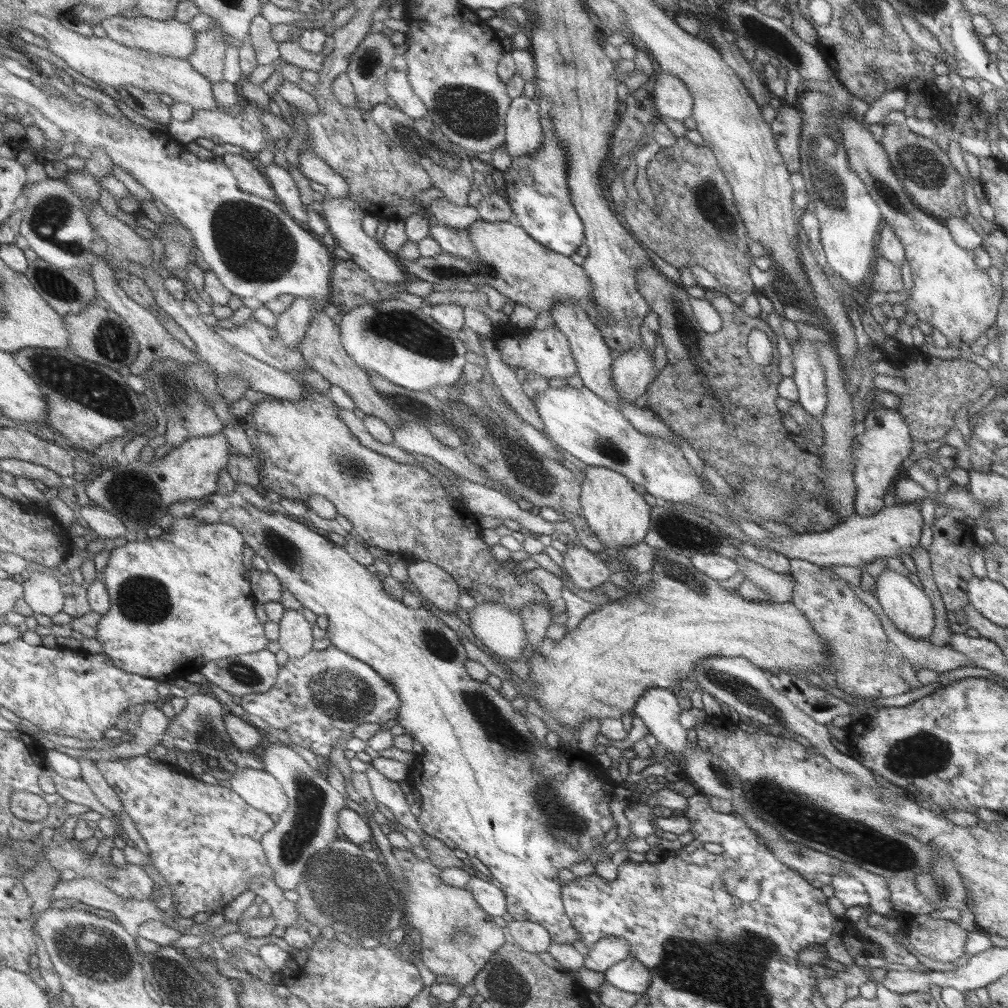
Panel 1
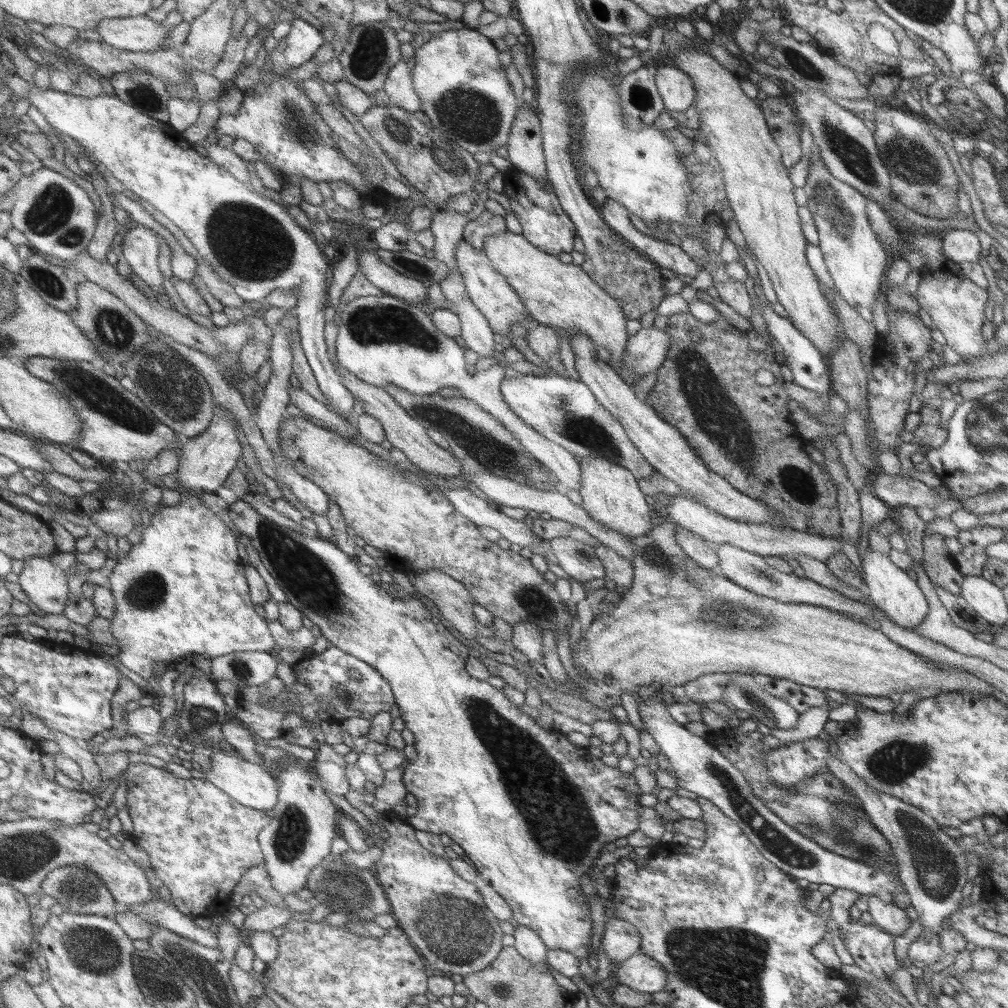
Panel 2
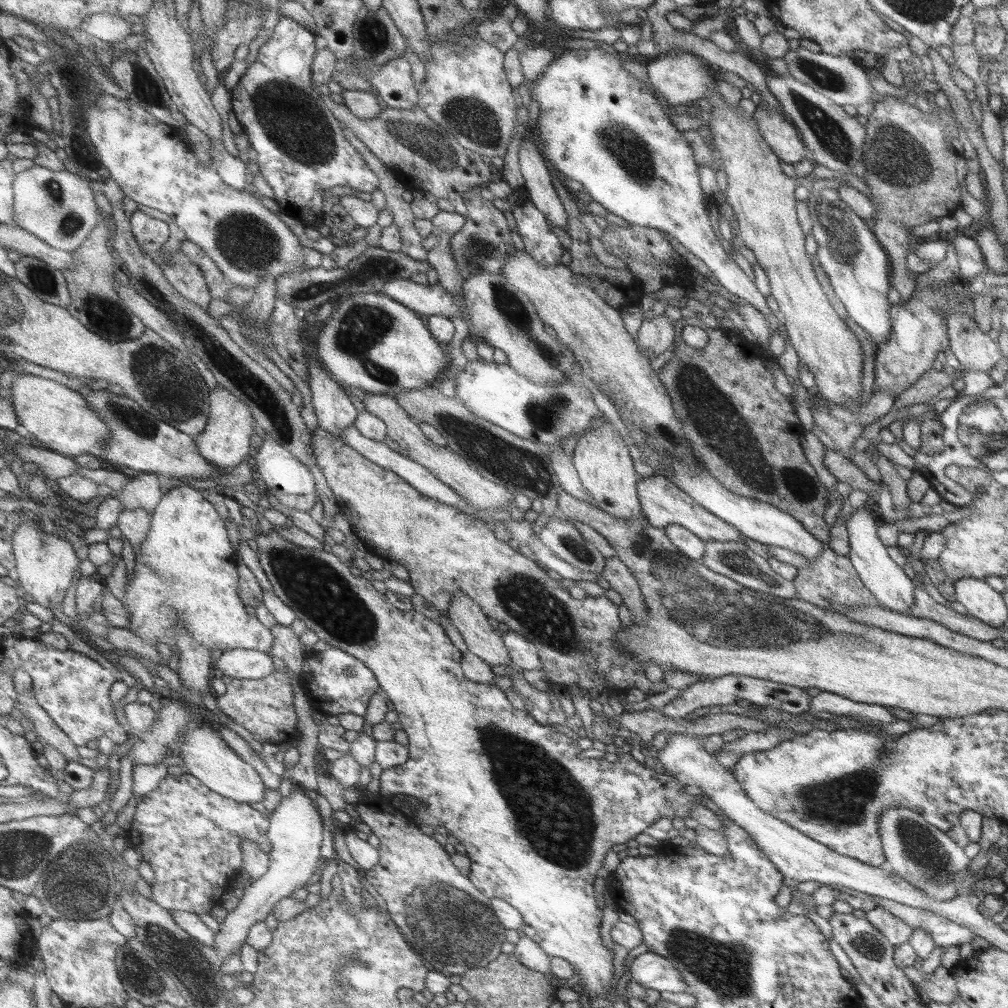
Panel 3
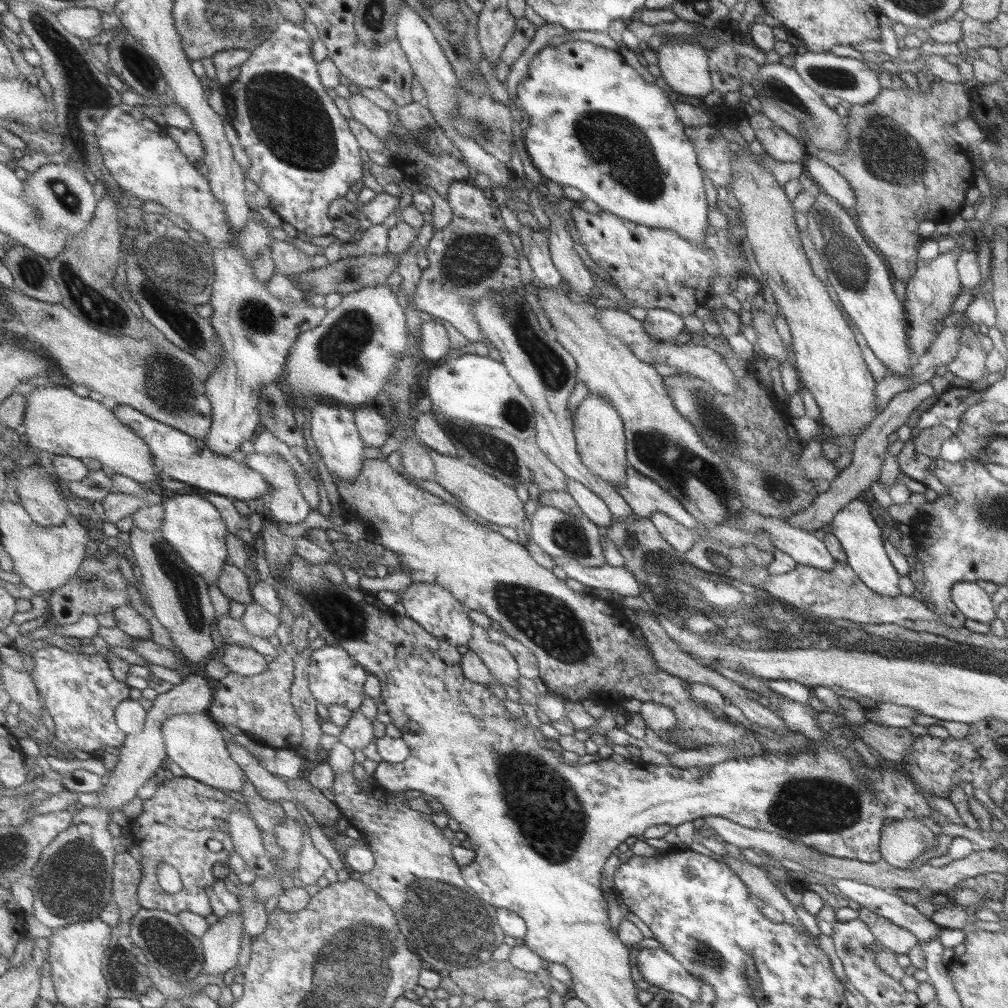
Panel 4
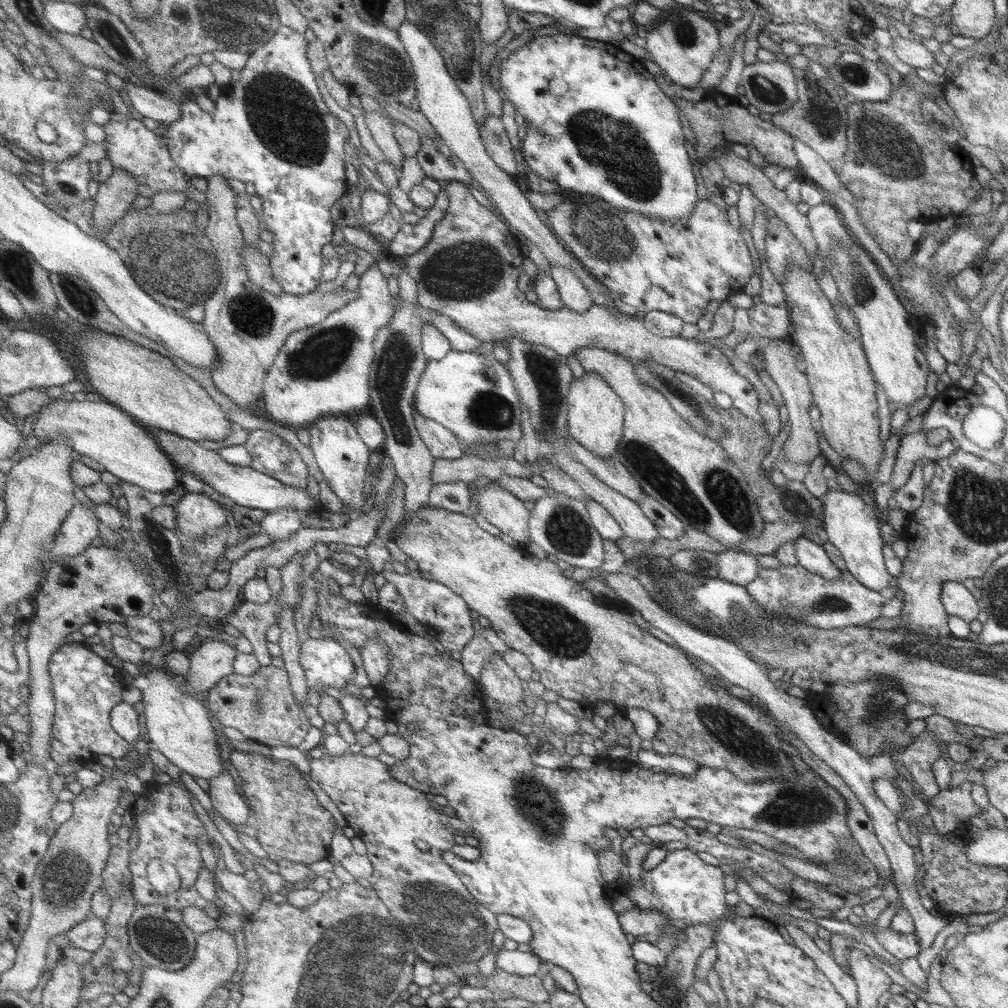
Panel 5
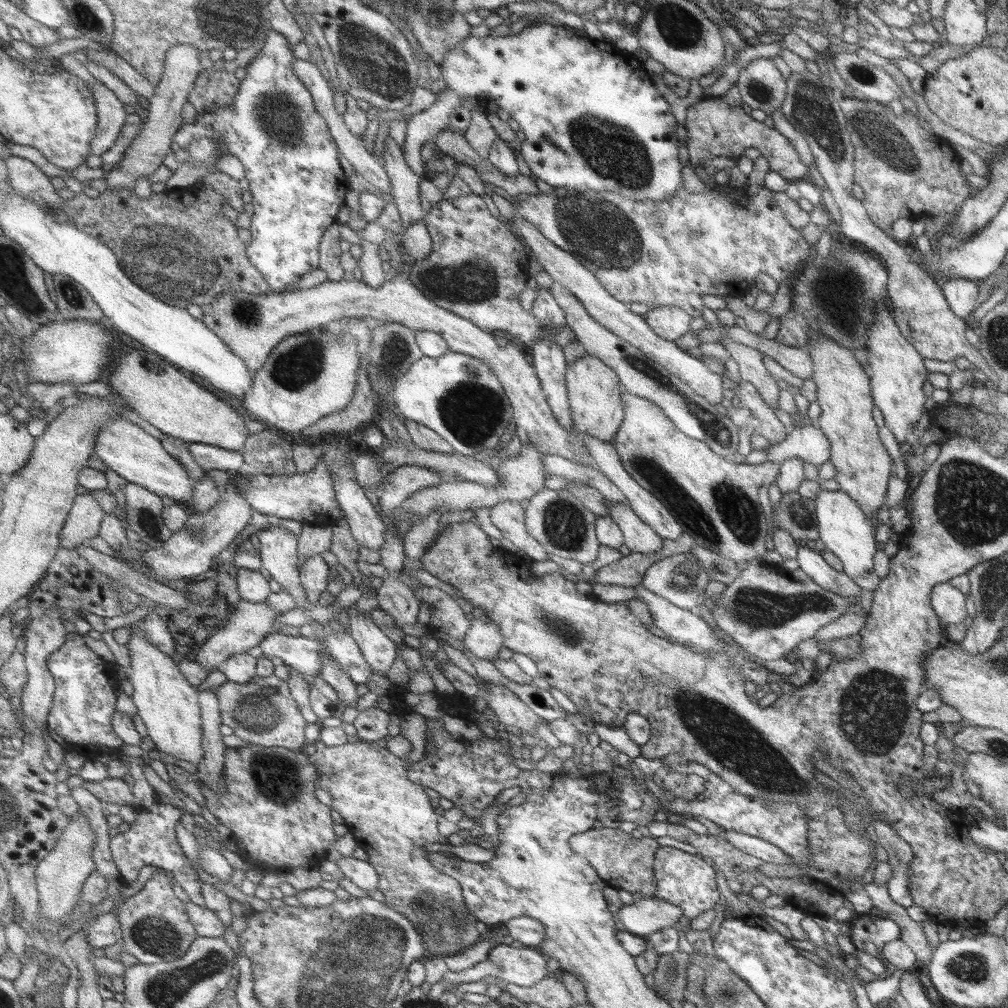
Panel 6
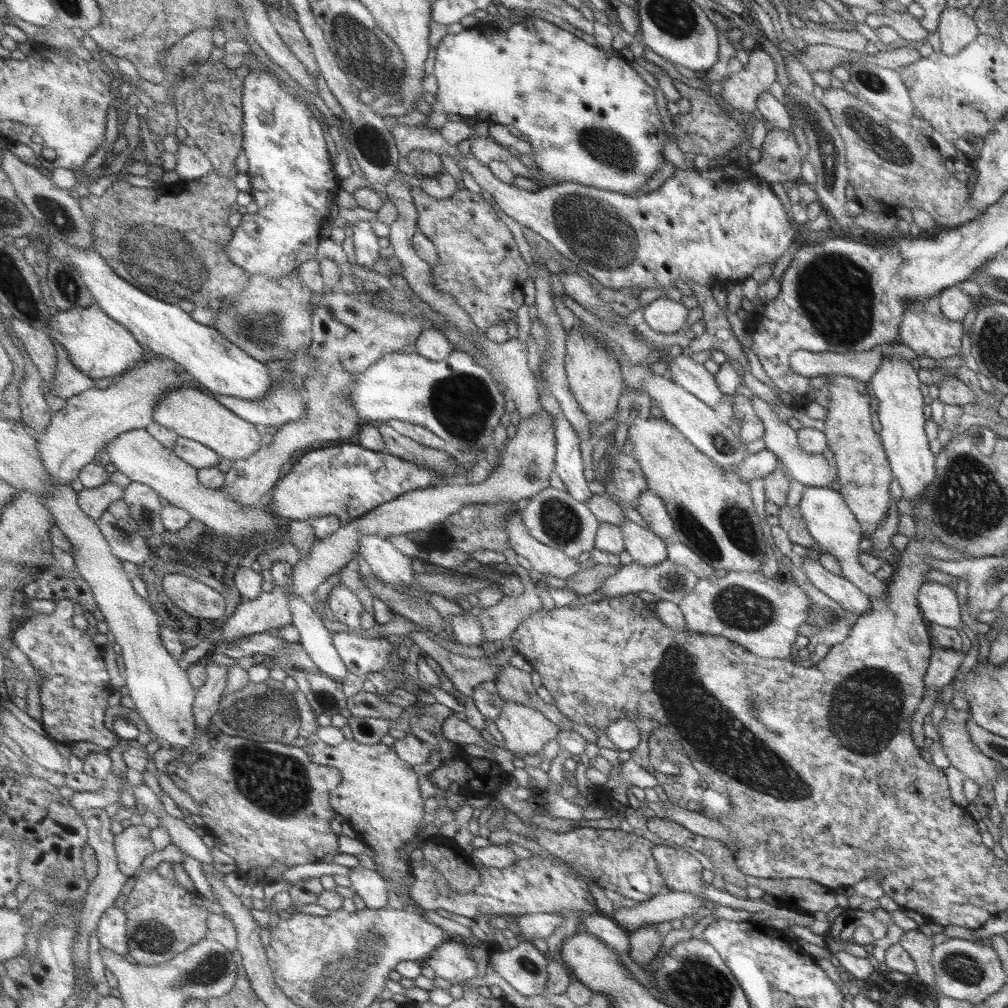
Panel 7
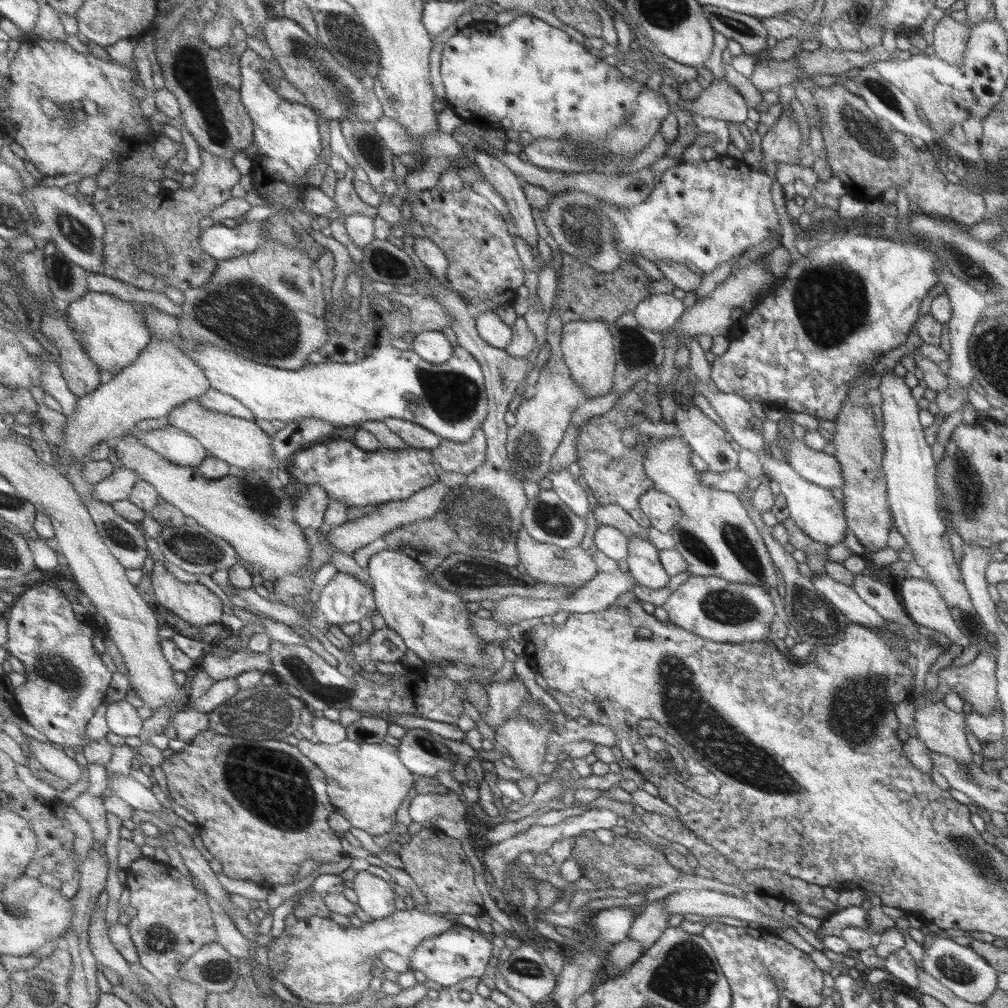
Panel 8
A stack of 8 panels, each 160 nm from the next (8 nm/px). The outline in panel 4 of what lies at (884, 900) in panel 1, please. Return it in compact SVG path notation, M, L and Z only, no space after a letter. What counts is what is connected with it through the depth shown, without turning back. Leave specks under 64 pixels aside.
M861 907L858 919L871 931L873 938L885 950L895 954L906 954L913 946L919 944L918 940L907 929L889 922L886 918Z

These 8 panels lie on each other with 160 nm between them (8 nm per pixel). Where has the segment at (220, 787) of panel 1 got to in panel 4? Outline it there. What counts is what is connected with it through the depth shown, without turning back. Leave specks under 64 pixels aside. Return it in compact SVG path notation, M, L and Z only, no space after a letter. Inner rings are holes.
M183 777L164 779L150 799L143 800L142 813L132 820L139 825L133 835L139 841L142 865L142 881L138 888L139 902L143 909L159 909L175 915L189 911L209 916L213 907L208 888L214 888L218 881L213 874L217 862L229 860L235 851L230 830L219 828L219 820L228 825L231 813L242 810L250 814L250 808L244 802L238 802L227 796L221 789L207 786L197 780ZM209 840L223 844L218 852L207 848ZM160 864L172 864L181 873L182 888L176 894L169 892L160 884Z

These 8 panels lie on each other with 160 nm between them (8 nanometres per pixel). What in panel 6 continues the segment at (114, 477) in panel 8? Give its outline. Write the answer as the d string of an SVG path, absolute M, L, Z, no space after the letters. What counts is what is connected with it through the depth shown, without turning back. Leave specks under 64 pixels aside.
M91 492L78 495L72 512L61 530L60 545L63 548L75 549L90 538L95 538L100 533L105 515L105 510Z

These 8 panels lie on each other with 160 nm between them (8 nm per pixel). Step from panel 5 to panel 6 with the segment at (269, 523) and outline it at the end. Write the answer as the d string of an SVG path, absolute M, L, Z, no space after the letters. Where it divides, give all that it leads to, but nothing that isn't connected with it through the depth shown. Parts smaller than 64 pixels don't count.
M273 523L258 536L262 567L268 570L271 578L275 579L283 589L296 598L299 609L309 610L311 606L300 581L298 535Z

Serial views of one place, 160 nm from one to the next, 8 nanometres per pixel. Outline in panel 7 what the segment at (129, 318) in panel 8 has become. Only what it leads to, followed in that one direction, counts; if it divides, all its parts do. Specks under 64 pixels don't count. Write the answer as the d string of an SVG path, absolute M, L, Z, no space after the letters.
M97 303L89 308L77 307L69 310L53 310L49 325L50 335L67 351L71 363L93 380L119 376L125 370L133 368L135 363L140 364L143 361L145 348L141 345L141 342L136 339L136 336L133 336L133 333L129 329L125 328L125 325L113 320L113 317L109 316Z

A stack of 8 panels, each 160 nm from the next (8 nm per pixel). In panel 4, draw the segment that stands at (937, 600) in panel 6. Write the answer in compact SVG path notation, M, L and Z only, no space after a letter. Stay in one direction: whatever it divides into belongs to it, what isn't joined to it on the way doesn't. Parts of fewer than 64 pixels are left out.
M955 583L950 587L950 599L957 610L969 620L979 624L990 624L994 621L997 606L991 603L987 594L977 583Z

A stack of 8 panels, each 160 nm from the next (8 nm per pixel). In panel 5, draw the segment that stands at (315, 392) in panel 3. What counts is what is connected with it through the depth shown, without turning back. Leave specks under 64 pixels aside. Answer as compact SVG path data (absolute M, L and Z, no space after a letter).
M354 416L325 417L316 420L309 429L310 445L316 458L318 468L328 480L331 490L339 496L343 505L349 505L355 510L365 504L366 484L368 481L368 466L370 465L372 448L360 437Z

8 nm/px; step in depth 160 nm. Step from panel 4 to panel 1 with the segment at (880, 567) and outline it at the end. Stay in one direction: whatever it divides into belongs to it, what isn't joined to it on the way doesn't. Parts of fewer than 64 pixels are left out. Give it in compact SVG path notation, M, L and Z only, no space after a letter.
M885 569L875 578L875 596L883 614L909 638L928 638L934 627L934 612L929 597L905 576Z

